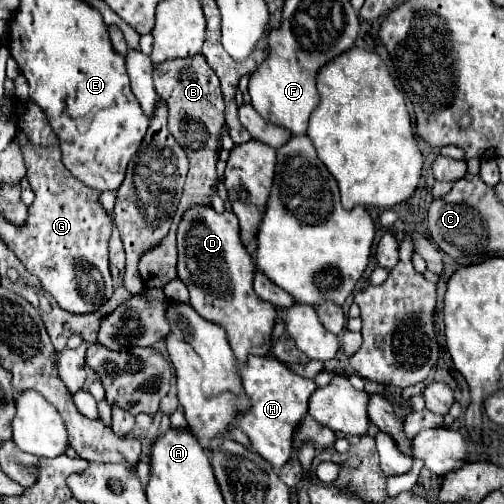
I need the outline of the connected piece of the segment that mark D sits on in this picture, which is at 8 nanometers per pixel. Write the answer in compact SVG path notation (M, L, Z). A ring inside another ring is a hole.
M211 205L189 207L177 229L177 249L177 275L189 289L193 309L227 331L237 361L245 363L249 353L267 355L269 335L275 325L275 305L259 299L253 291L255 263L241 241L239 221L233 211L217 213Z

